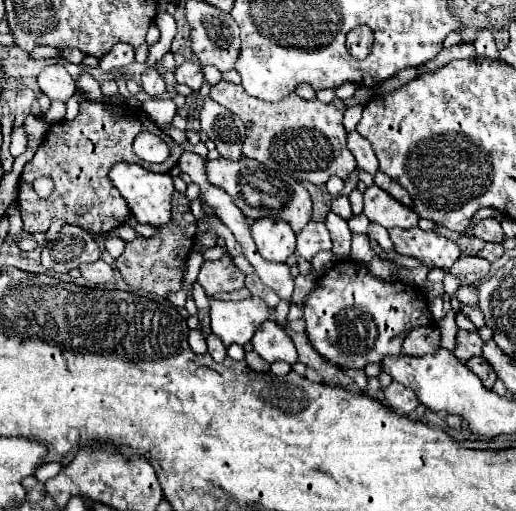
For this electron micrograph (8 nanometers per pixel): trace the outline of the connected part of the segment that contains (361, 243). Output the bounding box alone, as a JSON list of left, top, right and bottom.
[352,233,376,263]

